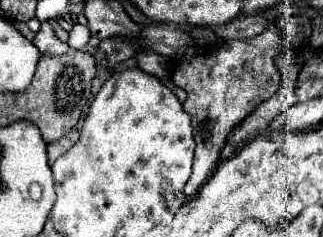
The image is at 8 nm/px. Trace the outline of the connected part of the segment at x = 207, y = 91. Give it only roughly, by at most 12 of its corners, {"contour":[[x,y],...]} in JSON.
{"contour":[[272,24],[176,64],[196,142],[196,196],[220,150],[276,94]]}

